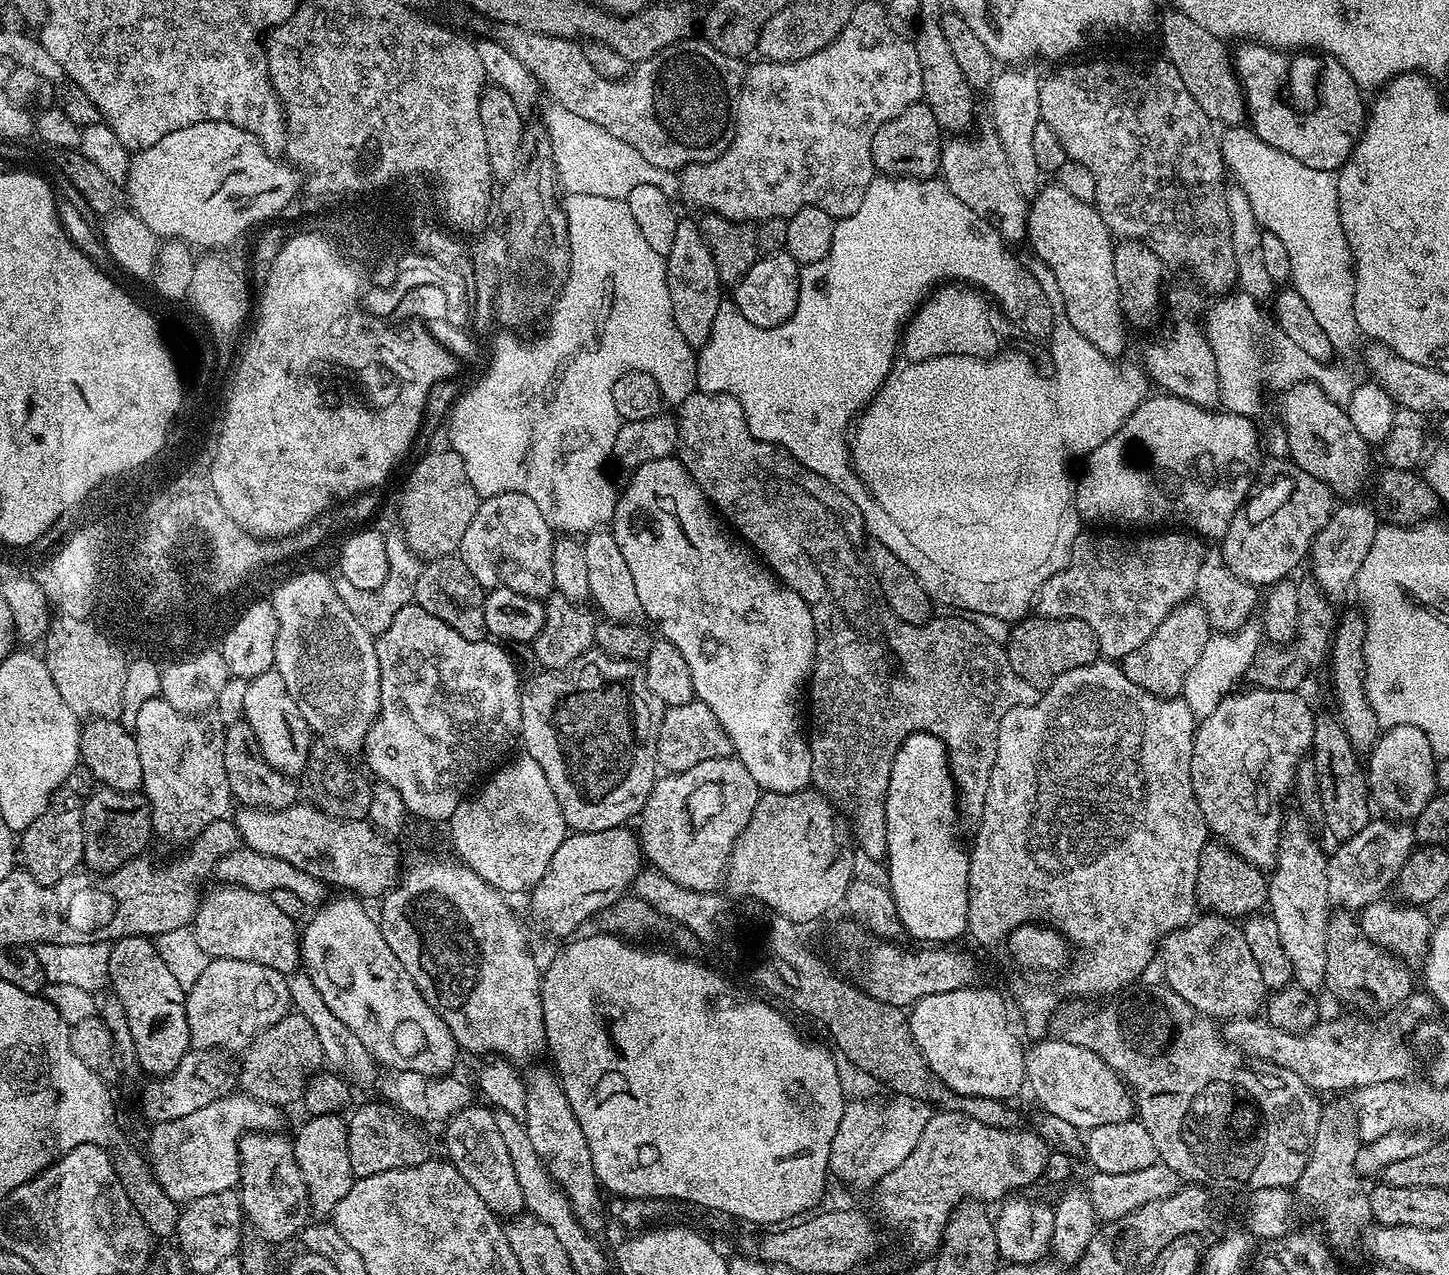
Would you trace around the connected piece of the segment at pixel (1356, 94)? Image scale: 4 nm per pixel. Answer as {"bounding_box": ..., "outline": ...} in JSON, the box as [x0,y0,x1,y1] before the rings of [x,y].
{"bounding_box":[1288,54,1366,173],"outline":[[[1296,54],[1291,57],[1292,79],[1288,81],[1289,88],[1296,88],[1296,104],[1308,112],[1308,132],[1300,132],[1296,140],[1292,140],[1292,156],[1298,158],[1306,166],[1314,170],[1335,173],[1348,160],[1348,155],[1356,149],[1356,142],[1360,139],[1360,134],[1364,130],[1366,123],[1366,100],[1362,95],[1362,89],[1359,84],[1354,82],[1354,78],[1346,69],[1333,58],[1333,56],[1324,54],[1319,58],[1320,69],[1316,72],[1316,60],[1312,54]]]}

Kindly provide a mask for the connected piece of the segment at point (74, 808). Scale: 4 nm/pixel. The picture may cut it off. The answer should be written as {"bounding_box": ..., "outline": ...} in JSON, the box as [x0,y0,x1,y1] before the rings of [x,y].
{"bounding_box":[18,799,84,885],"outline":[[[53,799],[18,836],[18,856],[23,871],[29,872],[39,884],[59,885],[59,880],[81,867],[84,859],[84,809],[75,799],[67,799]]]}

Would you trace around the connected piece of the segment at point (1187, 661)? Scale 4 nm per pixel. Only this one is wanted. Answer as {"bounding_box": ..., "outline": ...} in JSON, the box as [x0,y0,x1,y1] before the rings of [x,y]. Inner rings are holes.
{"bounding_box":[1122,602,1210,698],"outline":[[[1199,602],[1179,604],[1172,613],[1158,626],[1155,636],[1149,638],[1138,650],[1130,650],[1122,661],[1126,678],[1145,688],[1150,694],[1165,698],[1176,698],[1181,695],[1183,682],[1190,666],[1201,657],[1206,640],[1210,635],[1208,615],[1204,613]]]}

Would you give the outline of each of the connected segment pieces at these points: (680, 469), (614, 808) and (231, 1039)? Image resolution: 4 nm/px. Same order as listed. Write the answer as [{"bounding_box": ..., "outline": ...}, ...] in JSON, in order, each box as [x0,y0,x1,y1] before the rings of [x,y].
[{"bounding_box":[610,456,816,792],"outline":[[[667,456],[661,460],[646,462],[627,478],[628,485],[622,488],[616,502],[616,513],[612,516],[610,531],[618,542],[618,550],[622,550],[622,558],[626,558],[626,566],[630,566],[630,574],[634,578],[634,586],[638,590],[638,602],[642,602],[642,610],[647,619],[652,619],[661,628],[663,639],[673,644],[686,658],[686,666],[690,666],[690,678],[694,682],[695,699],[706,702],[710,710],[722,722],[726,734],[732,739],[732,750],[735,759],[750,770],[754,782],[764,792],[803,792],[812,784],[812,750],[807,735],[800,733],[800,727],[806,724],[806,708],[800,703],[806,700],[806,685],[812,675],[812,666],[816,662],[816,631],[812,609],[797,592],[785,586],[761,561],[757,553],[747,543],[741,542],[727,527],[720,528],[721,521],[703,490],[693,482],[691,474],[680,463],[679,459]]]},{"bounding_box":[520,650,658,832],"outline":[[[590,650],[562,670],[537,673],[529,680],[527,677],[520,690],[520,740],[526,755],[542,766],[546,782],[554,790],[554,798],[558,798],[564,821],[572,832],[597,832],[627,825],[628,816],[639,817],[658,779],[658,716],[652,713],[653,701],[643,667],[635,660],[619,660],[605,652]]]},{"bounding_box":[186,958,290,1049],"outline":[[[212,958],[186,992],[186,1020],[197,1049],[247,1048],[256,1033],[289,1011],[290,997],[285,973],[254,960]]]}]

